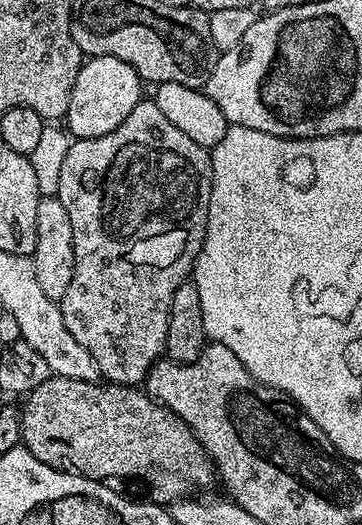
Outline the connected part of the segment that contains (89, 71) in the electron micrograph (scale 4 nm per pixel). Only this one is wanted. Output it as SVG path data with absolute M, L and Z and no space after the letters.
M94 55L81 62L74 89L70 93L66 116L69 136L72 139L89 139L102 137L102 133L110 133L110 129L118 129L118 125L122 125L122 121L130 117L130 109L140 103L140 87L142 88L142 80L139 73L130 65L126 65L126 61L118 61L118 57Z

